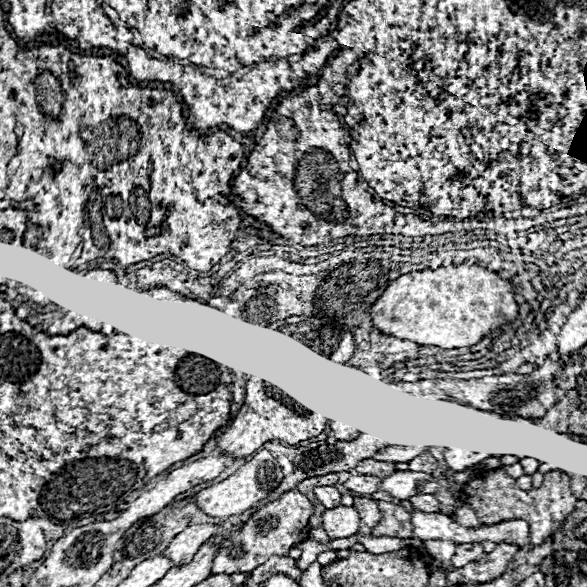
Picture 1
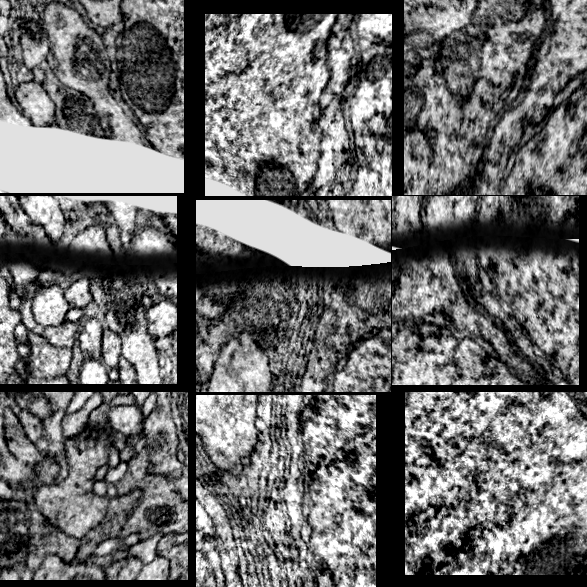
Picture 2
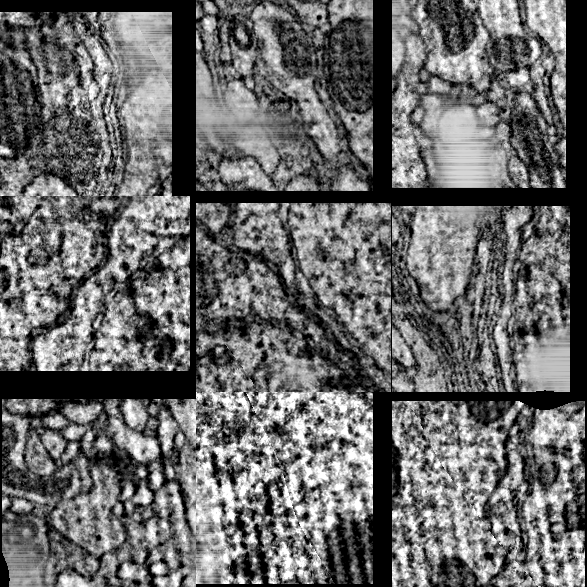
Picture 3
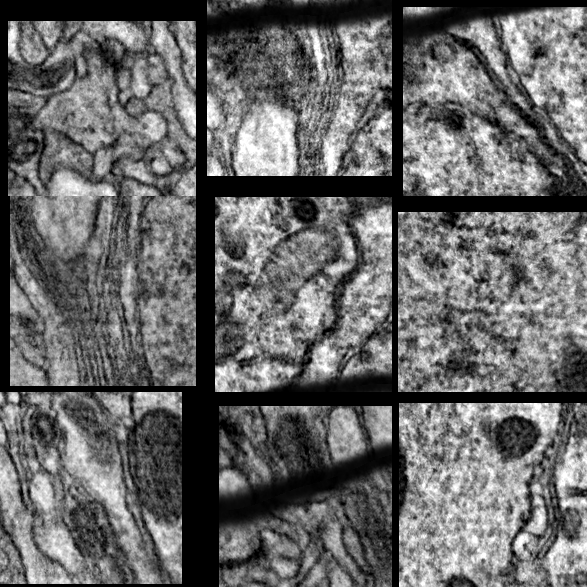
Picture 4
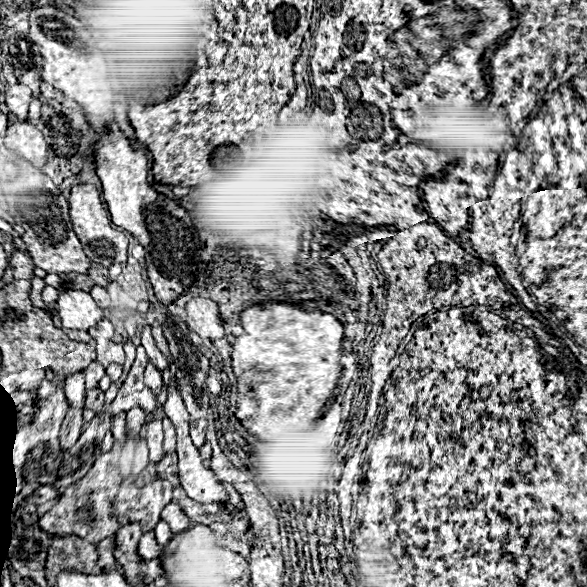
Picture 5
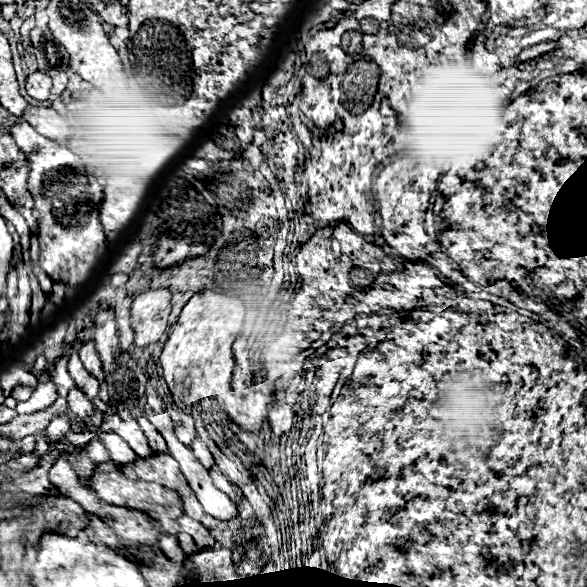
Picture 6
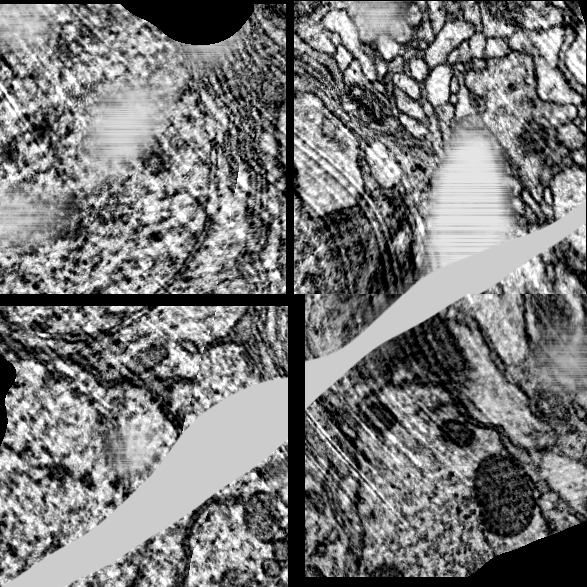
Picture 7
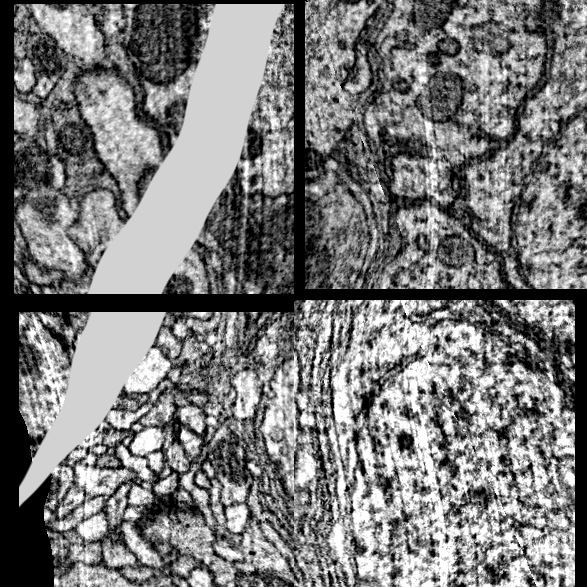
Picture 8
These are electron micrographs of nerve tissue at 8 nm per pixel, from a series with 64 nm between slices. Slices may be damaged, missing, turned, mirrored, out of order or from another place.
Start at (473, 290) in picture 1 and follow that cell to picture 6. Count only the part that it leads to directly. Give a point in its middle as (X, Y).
(195, 354)

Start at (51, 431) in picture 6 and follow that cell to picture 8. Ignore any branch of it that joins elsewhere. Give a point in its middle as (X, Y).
(156, 459)

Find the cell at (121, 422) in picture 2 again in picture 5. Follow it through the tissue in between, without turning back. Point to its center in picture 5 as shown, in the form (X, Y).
(134, 390)

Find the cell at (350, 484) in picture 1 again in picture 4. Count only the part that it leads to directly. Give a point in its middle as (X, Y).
(333, 542)

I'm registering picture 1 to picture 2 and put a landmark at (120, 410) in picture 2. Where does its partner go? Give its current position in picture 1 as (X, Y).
(450, 465)

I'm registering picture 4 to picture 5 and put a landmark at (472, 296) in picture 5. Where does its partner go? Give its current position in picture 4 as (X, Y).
(448, 90)

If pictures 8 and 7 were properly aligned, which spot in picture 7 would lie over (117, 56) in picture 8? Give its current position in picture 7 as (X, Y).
(537, 475)

